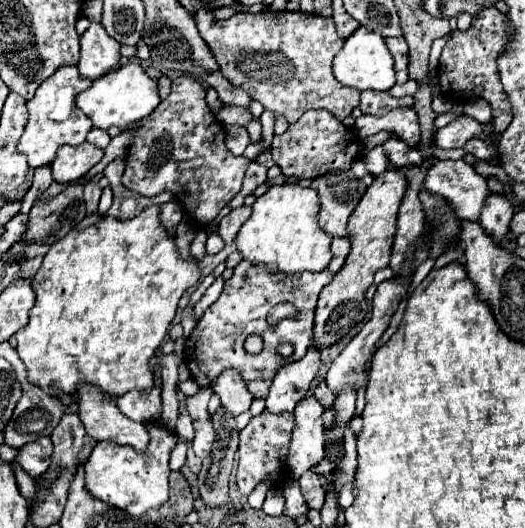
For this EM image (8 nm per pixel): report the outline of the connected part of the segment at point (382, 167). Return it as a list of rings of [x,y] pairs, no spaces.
[[[381,144],[365,154],[365,168],[367,168],[367,172],[377,176],[377,174],[385,172],[387,166],[389,166],[389,158],[385,156],[385,150],[383,150]]]

